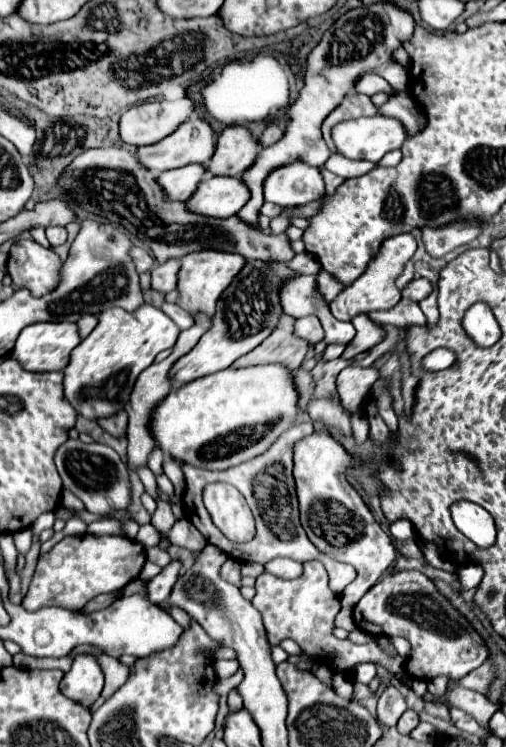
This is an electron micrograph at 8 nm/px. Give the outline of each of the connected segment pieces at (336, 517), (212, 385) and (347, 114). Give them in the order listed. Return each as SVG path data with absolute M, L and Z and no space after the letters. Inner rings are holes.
M313 431L309 437L295 443L295 483L297 483L297 499L299 499L299 511L301 511L301 525L311 539L311 543L327 553L329 557L337 561L347 561L357 569L357 579L344 589L340 595L341 607L353 608L359 599L377 583L377 579L383 575L383 571L391 565L395 559L395 543L393 539L379 527L379 523L373 519L369 507L363 503L361 495L355 491L355 487L347 481L347 471L351 467L359 465L359 457L353 457L345 451L345 447L333 439L327 431Z
M269 363L245 369L227 367L223 371L207 375L203 379L189 381L173 389L153 411L155 415L151 419L151 431L165 455L171 455L173 459L189 463L193 467L223 471L265 453L273 445L273 441L293 425L297 403L299 391L295 387L291 371L285 365Z
M349 93L343 103L323 121L321 131L327 146L332 153L338 153L337 149L331 141L331 129L339 123L339 121L349 121L349 119L357 119L357 117L365 117L365 115L375 115L377 107L373 105L369 95L361 95L361 93Z

